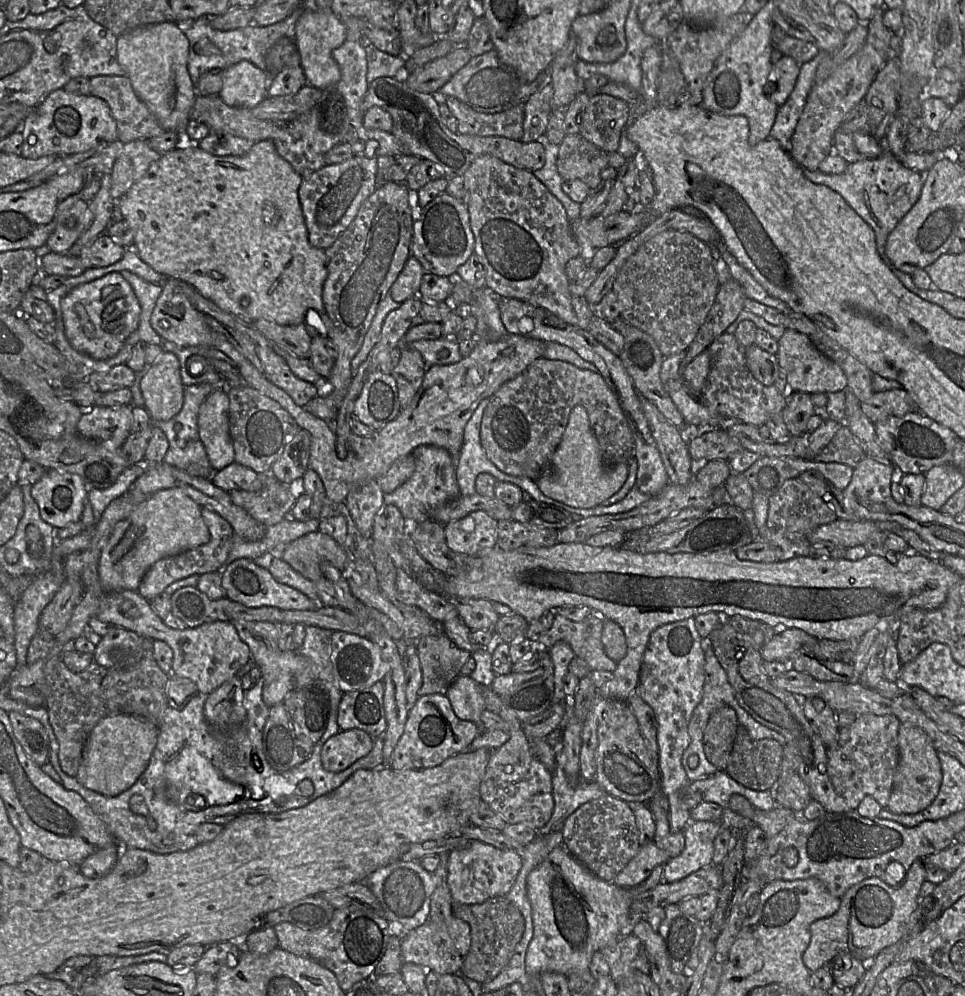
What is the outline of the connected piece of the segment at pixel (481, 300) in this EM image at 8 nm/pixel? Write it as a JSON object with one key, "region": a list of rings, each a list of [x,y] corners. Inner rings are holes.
{"region":[[[487,286],[473,289],[473,293],[475,304],[472,304],[472,315],[477,317],[476,336],[490,341],[506,337],[509,333],[502,323],[499,309],[502,297]]]}

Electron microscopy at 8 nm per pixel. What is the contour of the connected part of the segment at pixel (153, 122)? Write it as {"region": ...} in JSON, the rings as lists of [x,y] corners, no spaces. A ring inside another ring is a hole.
{"region":[[[103,75],[90,78],[92,96],[103,99],[109,105],[117,124],[117,138],[123,143],[149,140],[165,132],[146,104],[136,95],[128,76]]]}

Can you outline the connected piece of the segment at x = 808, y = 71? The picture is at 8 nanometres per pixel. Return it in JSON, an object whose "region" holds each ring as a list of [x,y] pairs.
{"region":[[[819,51],[812,60],[801,64],[794,90],[787,101],[777,110],[770,136],[776,139],[788,153],[791,150],[791,139],[803,113],[807,97],[815,85],[817,68],[827,54],[827,52]]]}

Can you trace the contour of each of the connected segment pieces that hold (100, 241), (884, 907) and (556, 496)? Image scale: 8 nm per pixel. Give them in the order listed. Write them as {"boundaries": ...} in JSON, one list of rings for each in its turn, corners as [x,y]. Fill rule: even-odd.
{"boundaries":[[[[107,234],[100,235],[91,245],[85,247],[79,258],[87,268],[105,267],[119,261],[127,248],[114,242]]],[[[923,859],[915,860],[897,885],[889,885],[878,877],[864,879],[841,897],[838,910],[810,926],[811,940],[802,961],[810,973],[830,963],[839,954],[849,954],[861,961],[874,959],[884,948],[898,942],[907,933],[907,925],[918,906],[918,893],[926,880]]],[[[576,405],[570,412],[568,424],[561,442],[541,476],[535,481],[541,492],[554,500],[574,508],[589,509],[614,495],[624,484],[628,475],[628,463],[607,467],[602,458],[599,443],[593,433],[587,410]]]]}

